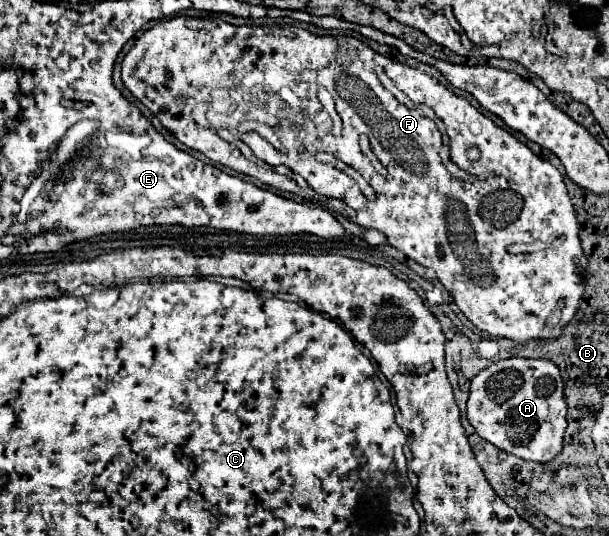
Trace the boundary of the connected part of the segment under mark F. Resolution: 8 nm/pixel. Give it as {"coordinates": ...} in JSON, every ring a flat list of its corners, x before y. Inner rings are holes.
{"coordinates":[[176,16,159,21,154,27,146,30,146,32,136,40,136,44,132,46,132,50,130,50,130,52,124,56,124,60,122,60,122,80,124,80,124,86,126,86,126,88,162,122,162,126,166,126,182,144,186,144,188,148,194,148,194,150,202,152,204,156,208,156,210,160,214,160,214,162,218,162,218,164,224,162,228,168,232,168,232,170,236,170,236,172,240,172,240,174,252,176,252,178,260,180,262,184,268,184,268,186,274,186,274,188,278,188,278,190,292,192,292,194,300,194,300,192,302,192,302,190,300,190,301,187,306,192,306,197,309,201,315,203,325,201,324,197,316,194,310,188,305,179,304,186,298,186,292,178,280,176,280,174,276,174,274,170,264,170,264,168,252,164,250,160,246,160,246,158,242,156,242,152,240,152,234,144,230,144,230,142,226,142,226,140,222,140,222,138,218,136,215,132,217,128,224,128,230,131,230,126,232,126,232,128,235,128,235,134,242,140,242,137,239,136,246,132,238,132,238,126,240,126,242,122,246,122,246,120,258,120,258,122,268,124,270,128,274,128,274,134,276,134,278,140,280,140,280,148,276,148,276,150,280,150,280,152,284,152,284,154,290,154,290,156,294,156,296,160,306,160,314,157,319,162,322,162,322,164,332,164,335,168,338,168,340,172,348,174,348,176,358,184,360,192,366,196,366,200,370,202,370,206,368,206,366,210,356,212,356,210,350,208,344,200,330,198,338,201,338,208,335,206,327,207,326,209,329,211,339,210,339,213,343,214,351,222,357,223,365,228,376,228,376,230,380,230,382,234,386,234,390,246,398,248,400,252,404,252,408,258,416,260,418,264,422,264,422,266,426,266,426,268,432,268,432,270,436,272,438,280,444,284,444,288,452,294,456,306,464,312,464,316,466,316,472,324,476,324,480,330,488,332,492,338,504,336,504,338,512,338,512,340,518,342,518,344,524,344,524,342,530,340,530,338,557,338,558,334,562,333,562,326,568,324,568,322,572,320,572,316,576,314,578,304,580,304,580,298,582,298,582,294,584,294,585,290,588,260,581,247,579,238,580,225,578,224,576,214,574,214,574,208,572,208,572,202,570,202,570,196,568,196,568,192,566,192,566,186,564,186,564,180,562,180,560,172,558,172,550,162,548,162,548,170,546,170,546,162,540,162,540,158,538,158,526,144,522,144,520,140,516,140,516,138,514,138,510,132,506,132,504,128,496,126,488,116,480,114,466,98,460,98,460,96,452,94,444,84,440,84,438,80,430,78,428,74,420,72,418,68,410,68,408,64,402,64,402,62,396,62,396,60,392,60,392,58,380,56,380,54,374,52,370,46,366,46,362,40,358,40,358,38,354,38,354,36,346,36,346,34,340,34,340,36,318,36,318,34,310,34,308,30,302,30,302,28,290,26,290,24,284,24,284,26,278,26,278,24,266,24,266,26,232,26,232,24,226,24,226,22,211,20,209,18],[260,48,264,48,264,56,262,56,262,58,258,58,258,50,260,50],[282,90,288,90,288,92,290,92,286,100,282,98],[248,98,254,98,254,106,250,106,250,104,246,106,246,120,244,120,244,114,232,114,232,102,236,102,236,106,244,106,244,102,248,102],[206,112,216,112,216,114,220,114,220,126,210,124,210,120,206,118]]}

